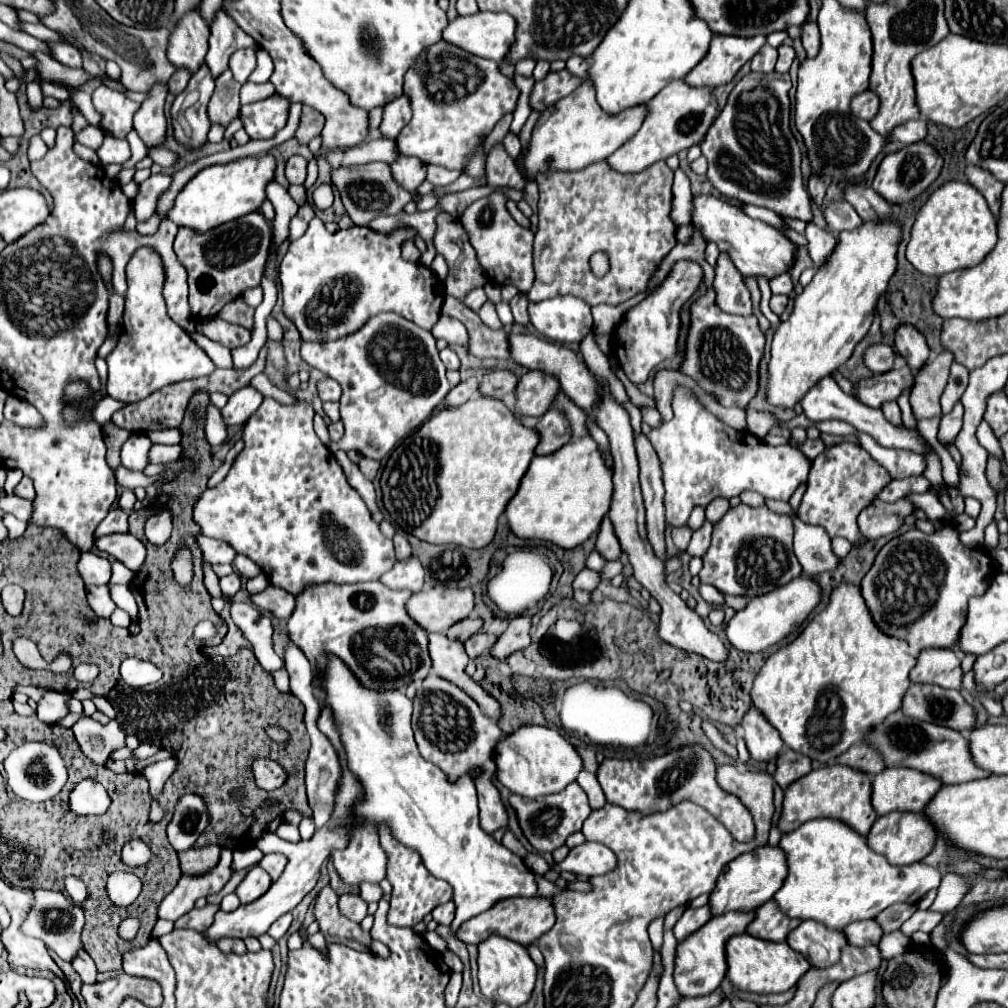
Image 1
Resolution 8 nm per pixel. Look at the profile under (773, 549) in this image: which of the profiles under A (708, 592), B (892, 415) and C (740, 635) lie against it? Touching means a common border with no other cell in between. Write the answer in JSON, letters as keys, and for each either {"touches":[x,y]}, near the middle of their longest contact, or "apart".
{"A":{"touches":[715,588]},"B":"apart","C":{"touches":[776,588]}}

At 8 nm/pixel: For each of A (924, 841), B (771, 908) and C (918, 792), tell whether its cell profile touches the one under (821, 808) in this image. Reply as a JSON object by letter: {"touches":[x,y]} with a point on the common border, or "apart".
{"A":{"touches":[872,824]},"B":"apart","C":{"touches":[870,799]}}

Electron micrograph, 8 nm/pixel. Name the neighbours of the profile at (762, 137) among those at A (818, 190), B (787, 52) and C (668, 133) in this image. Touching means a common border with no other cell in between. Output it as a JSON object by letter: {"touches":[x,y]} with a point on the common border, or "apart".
{"A":{"touches":[809,195]},"B":{"touches":[780,72]},"C":{"touches":[709,127]}}

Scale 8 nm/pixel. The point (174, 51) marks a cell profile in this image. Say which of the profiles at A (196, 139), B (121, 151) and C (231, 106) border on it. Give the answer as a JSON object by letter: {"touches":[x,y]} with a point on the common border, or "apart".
{"A":{"touches":[198,70]},"B":"apart","C":"apart"}

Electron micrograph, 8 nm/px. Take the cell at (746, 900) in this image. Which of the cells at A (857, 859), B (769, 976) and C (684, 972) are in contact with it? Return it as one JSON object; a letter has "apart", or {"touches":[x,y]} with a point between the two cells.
{"A":{"touches":[787,868]},"B":"apart","C":{"touches":[734,911]}}

